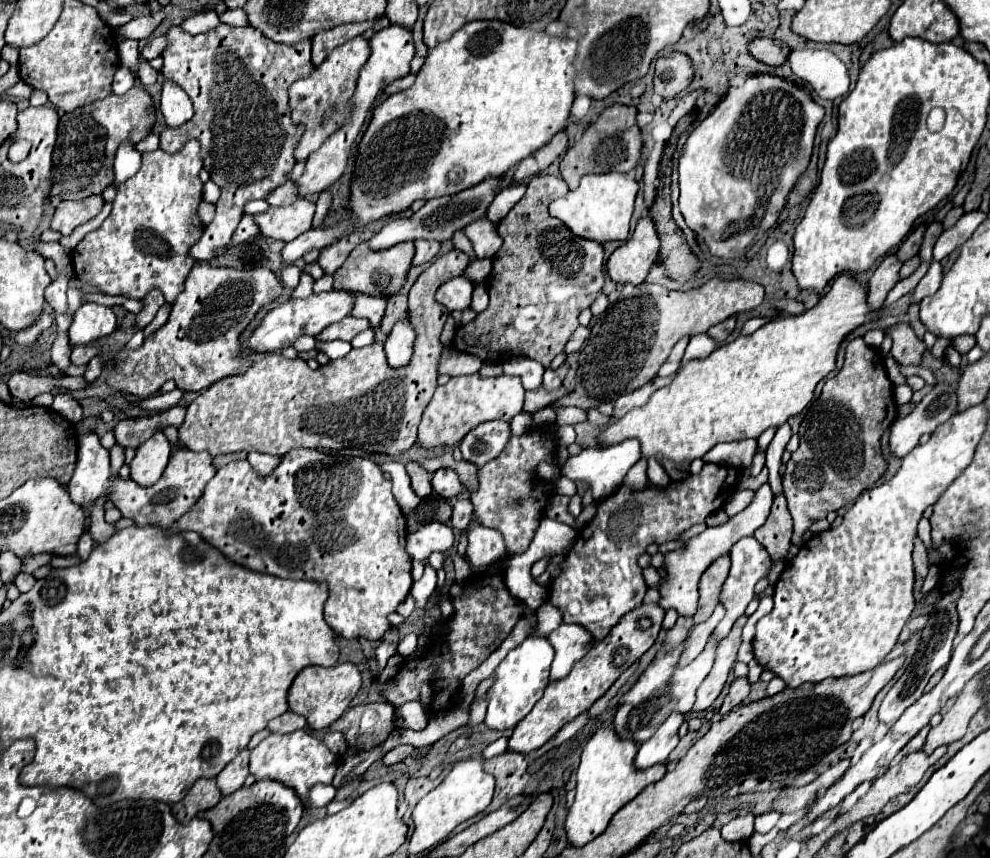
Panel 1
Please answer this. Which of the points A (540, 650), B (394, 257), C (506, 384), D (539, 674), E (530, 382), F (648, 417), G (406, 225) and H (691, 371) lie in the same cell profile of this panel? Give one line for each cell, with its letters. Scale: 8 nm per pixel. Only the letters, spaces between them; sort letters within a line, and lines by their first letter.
A D
B
C
E
F H
G

